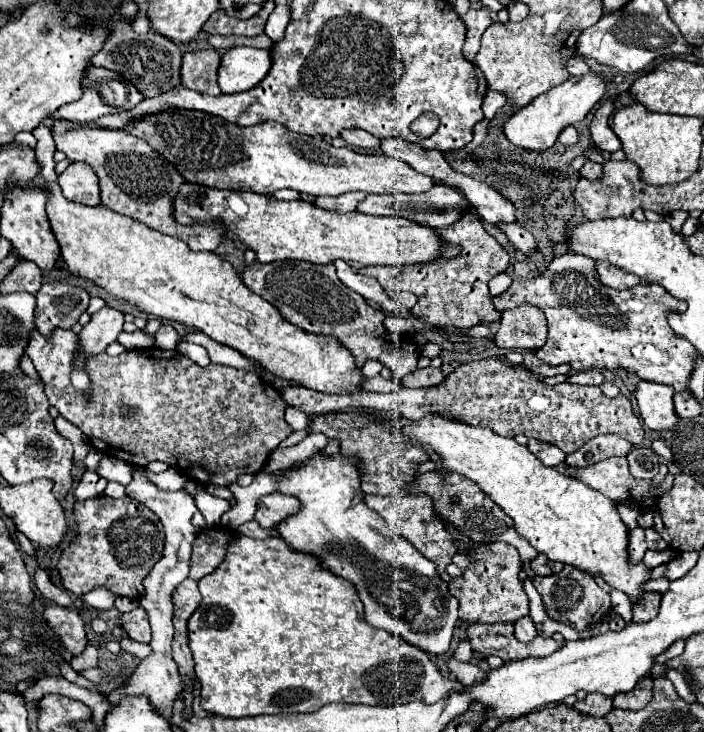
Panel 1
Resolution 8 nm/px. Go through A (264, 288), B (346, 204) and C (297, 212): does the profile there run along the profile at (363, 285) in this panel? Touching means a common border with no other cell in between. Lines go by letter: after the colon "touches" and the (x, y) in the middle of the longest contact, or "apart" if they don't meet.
A: touches (348, 286)
B: apart
C: touches (346, 263)

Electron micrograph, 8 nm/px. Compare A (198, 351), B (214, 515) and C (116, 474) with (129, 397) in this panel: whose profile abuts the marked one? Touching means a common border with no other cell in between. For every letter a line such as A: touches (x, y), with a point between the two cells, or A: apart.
A: touches (191, 358)
B: touches (196, 482)
C: touches (120, 459)

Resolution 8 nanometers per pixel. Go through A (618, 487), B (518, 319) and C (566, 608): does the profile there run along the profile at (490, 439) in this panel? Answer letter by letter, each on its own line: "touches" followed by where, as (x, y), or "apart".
A: touches (589, 486)
B: apart
C: touches (579, 569)

